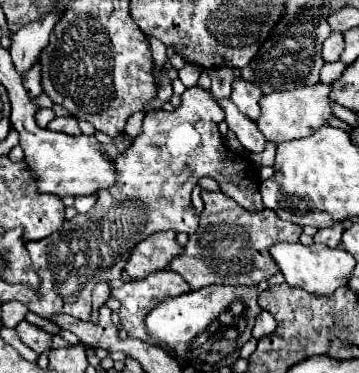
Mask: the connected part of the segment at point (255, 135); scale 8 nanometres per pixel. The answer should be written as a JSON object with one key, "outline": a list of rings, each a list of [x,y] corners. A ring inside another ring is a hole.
{"outline":[[[229,98],[217,100],[221,104],[221,108],[225,110],[225,122],[227,126],[237,134],[239,142],[249,150],[249,152],[263,152],[265,150],[265,136],[259,134],[259,128],[255,122],[251,122],[247,116],[239,114],[239,110],[235,108],[235,104],[229,102]]]}

